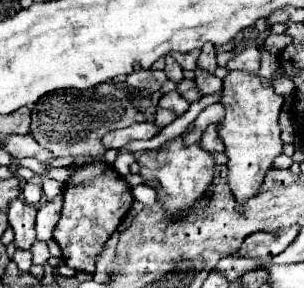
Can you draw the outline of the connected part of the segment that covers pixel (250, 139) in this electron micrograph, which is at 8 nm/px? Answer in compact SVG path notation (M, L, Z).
M233 70L223 80L223 100L225 120L221 122L219 136L225 144L225 154L229 158L229 186L239 202L247 202L255 190L259 190L259 182L263 182L267 170L273 166L273 160L283 152L283 142L279 138L281 130L277 124L283 98L273 92L273 88L265 88L257 74L249 74L243 70Z

